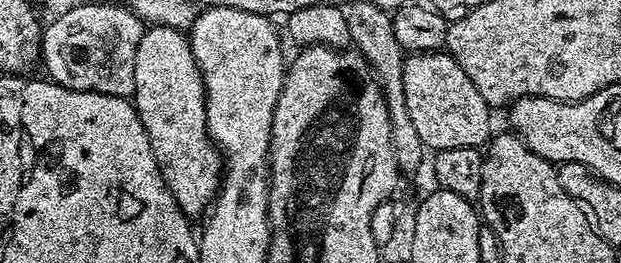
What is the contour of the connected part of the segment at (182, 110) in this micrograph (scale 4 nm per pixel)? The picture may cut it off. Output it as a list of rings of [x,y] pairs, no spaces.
[[[153,25],[144,28],[141,35],[141,41],[137,43],[135,48],[135,92],[133,94],[133,104],[137,115],[141,119],[141,123],[145,127],[145,131],[151,140],[153,147],[153,159],[157,159],[157,167],[161,171],[161,175],[165,179],[165,183],[169,187],[169,191],[173,195],[175,202],[181,207],[181,211],[189,219],[202,218],[208,212],[209,206],[215,199],[216,193],[219,192],[221,184],[221,153],[214,141],[211,139],[211,134],[207,132],[207,93],[203,89],[203,73],[199,69],[199,64],[195,62],[195,56],[191,50],[191,43],[188,34],[182,29],[174,29],[173,27],[165,27],[164,25]]]

